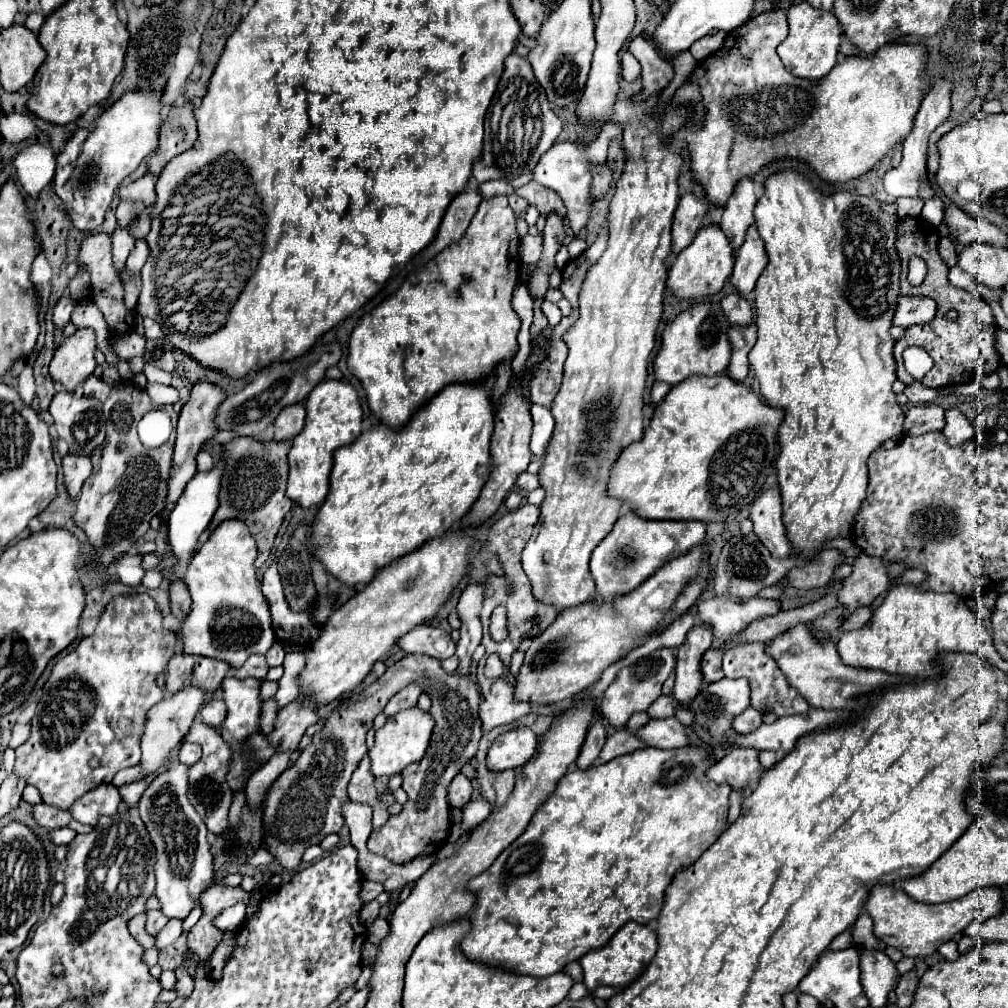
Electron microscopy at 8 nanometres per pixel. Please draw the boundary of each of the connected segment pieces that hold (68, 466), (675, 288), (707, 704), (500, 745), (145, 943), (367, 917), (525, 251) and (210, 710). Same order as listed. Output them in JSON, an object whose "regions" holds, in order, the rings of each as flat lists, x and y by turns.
{"regions":[[[67,454,63,458,63,484,67,494,77,500,83,482,89,478,91,474,91,460,83,458,83,456,73,456]],[[717,226,701,228,693,240,691,246,687,246,679,256,675,258,673,266,669,268,667,288,679,298,679,300,699,300,707,294,717,294,725,280,731,276,733,270,733,250,729,246,729,240]],[[723,678,709,684,691,704,695,722,709,728,713,740,721,744,731,730,731,722,749,706,749,682,745,678]],[[515,728,503,732,487,750,487,768,493,772,519,768,535,756,537,736,529,728]],[[137,914,135,918,131,918,131,922,127,924,127,928,129,928,131,936,133,936,133,938,135,938,135,940,145,948,145,950,153,948,155,938,149,936,149,934,145,932,145,914]],[[377,900,367,902,367,904,363,906,363,910,361,910,361,922,363,922,365,926,369,926,369,924,377,918,377,914,379,914,379,904,377,904]],[[523,236,521,238,521,262,533,266,541,258,543,238,541,236]],[[211,698,211,700,203,706,203,710,201,710,201,720,203,720,207,726,215,728,215,730,219,730,219,726,223,724,223,718,225,718,225,716,227,716,225,702,223,702,223,700,217,700,217,698]]]}

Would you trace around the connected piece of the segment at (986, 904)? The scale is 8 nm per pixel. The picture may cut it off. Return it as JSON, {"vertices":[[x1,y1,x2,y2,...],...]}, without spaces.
{"vertices":[[879,884,865,902,865,910,873,920,873,934,883,944,903,952,903,956,931,956,943,942,963,932,971,922,985,922,1003,910,999,888,977,888,963,898,943,904,921,904,907,896,897,884]]}

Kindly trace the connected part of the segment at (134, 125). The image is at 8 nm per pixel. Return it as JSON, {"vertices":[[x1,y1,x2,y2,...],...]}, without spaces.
{"vertices":[[125,92,117,104,105,110,89,128,79,130,75,138,65,144,63,152,57,156,53,190,63,200,75,228,83,232,93,232,95,228,99,228,117,186,131,172,135,172,145,156,157,150,161,106,161,94,157,92]]}

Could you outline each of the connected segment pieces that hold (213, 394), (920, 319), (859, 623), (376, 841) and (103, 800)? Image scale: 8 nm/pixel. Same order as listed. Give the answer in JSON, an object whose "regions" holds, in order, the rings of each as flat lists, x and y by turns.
{"regions":[[[197,382,191,390,189,402,183,406,181,414,179,414,179,424,177,424,177,442,175,442,175,454,173,454,173,468,171,468,171,478,167,480,167,506,161,512,161,518,167,520,167,514,175,508,175,502,179,500,179,496,183,494,187,482,195,476,195,456,201,448,203,442,211,440,213,434,217,432,215,426,215,410,219,408,219,404,225,400,225,392,209,382]],[[899,298,893,314,893,326,907,328,911,324,929,322,935,312,935,302,929,298]],[[857,608,845,622,843,622,843,626,841,626,841,630,843,632,847,632,847,630,855,630,855,628,863,628,869,620,871,620,871,608]],[[407,654,389,666,387,672,369,688,343,698,325,718,323,730,317,732,311,744,299,754,297,762,289,766,267,790,263,818,265,844,283,868,297,868,307,844,319,844,325,834,341,828,341,802,347,800,347,784,353,770,367,754,365,736,373,726,373,718,381,714,387,702,411,682,419,682,433,702,431,716,435,716,435,730,431,734,431,750,427,750,419,762,410,764,401,772,403,790,409,800,399,816,391,816,379,830,373,832,373,836,369,836,367,848,395,864,405,864,417,856,435,854,445,846,447,828,451,824,447,788,459,768,477,752,481,740,481,720,477,714,481,698,473,680,459,678,459,674,447,674,441,662,431,656]],[[103,784,103,786,97,786,95,790,83,794,83,798,79,798,69,808,69,814,73,820,77,820,81,824,95,826,101,816,115,814,119,804,121,804,119,790,113,784]]]}

